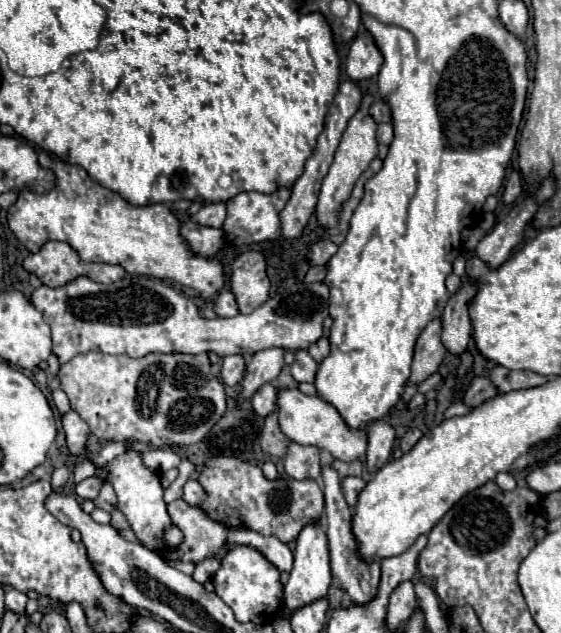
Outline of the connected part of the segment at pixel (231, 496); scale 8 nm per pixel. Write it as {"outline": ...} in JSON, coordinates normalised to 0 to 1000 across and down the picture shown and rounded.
{"outline":[[[374,722],[353,750],[353,763],[367,776],[357,804],[371,820],[410,836],[449,836],[467,845],[488,845],[503,858],[524,858],[535,839],[553,826],[567,826],[578,810],[578,779],[560,757],[481,760],[460,735],[446,735],[424,722]]]}

